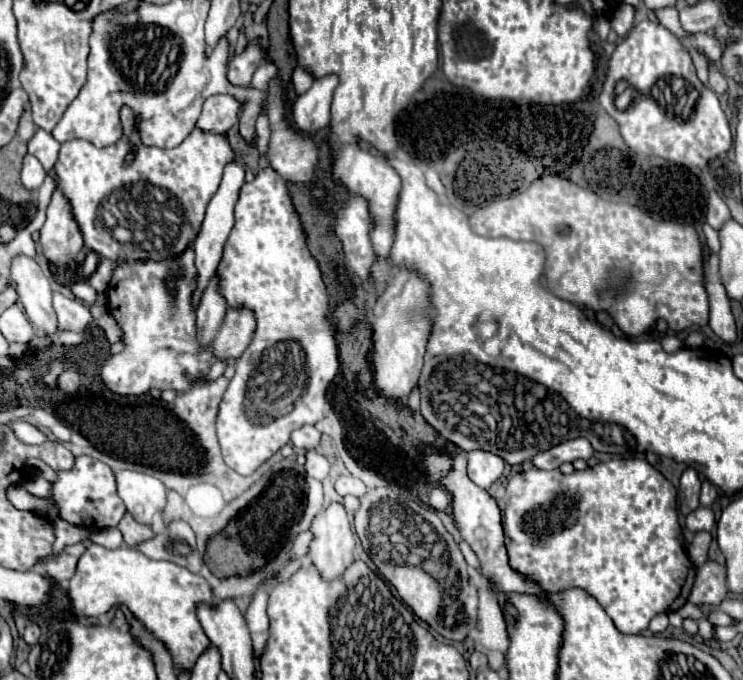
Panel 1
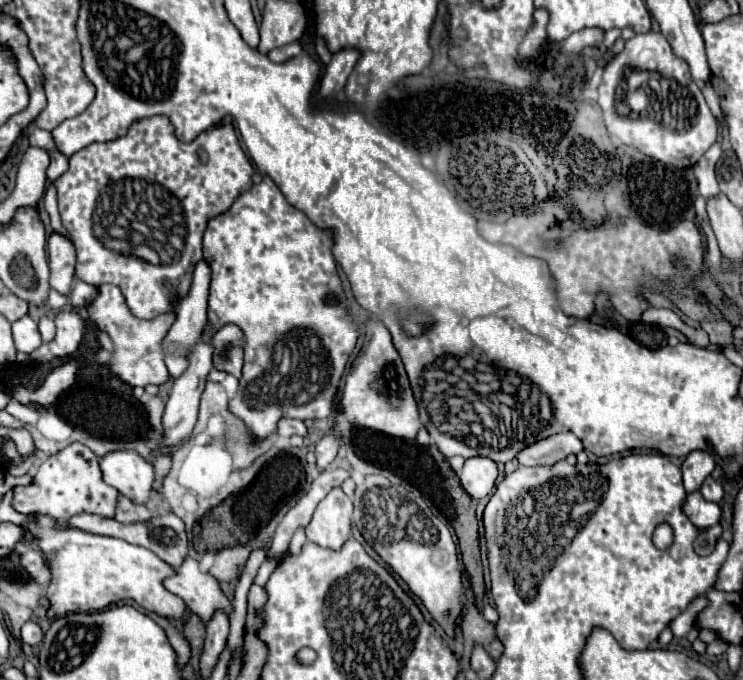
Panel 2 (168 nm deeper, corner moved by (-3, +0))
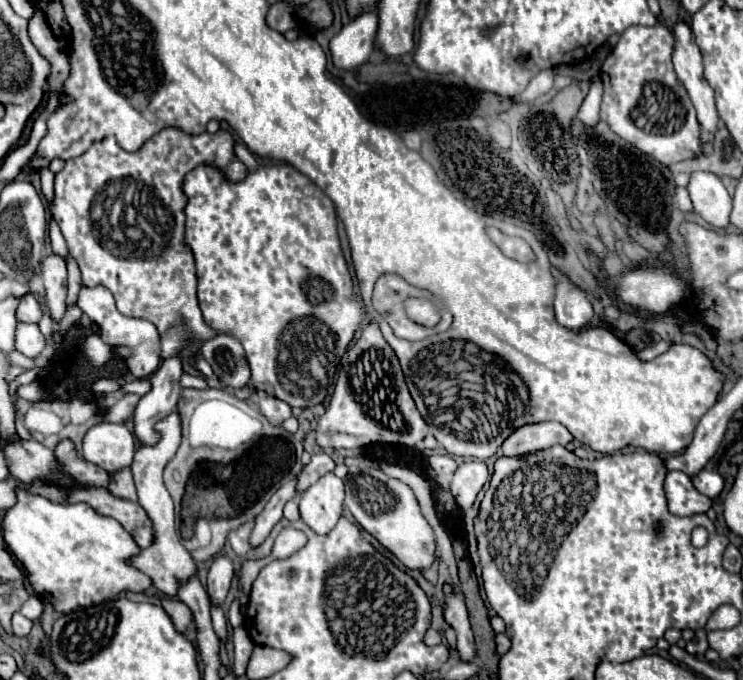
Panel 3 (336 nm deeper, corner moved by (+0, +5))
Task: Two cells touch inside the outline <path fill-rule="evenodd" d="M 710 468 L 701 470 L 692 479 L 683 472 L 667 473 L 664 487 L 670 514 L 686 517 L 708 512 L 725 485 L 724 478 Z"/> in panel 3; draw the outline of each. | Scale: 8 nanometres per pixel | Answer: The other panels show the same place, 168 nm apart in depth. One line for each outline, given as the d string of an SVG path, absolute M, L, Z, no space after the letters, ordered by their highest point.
M711 467L701 470L697 476L692 478L693 485L701 494L715 500L721 496L721 491L724 488L724 478Z
M669 471L665 478L668 512L676 516L701 515L708 512L714 500L695 488L692 479L683 472Z

